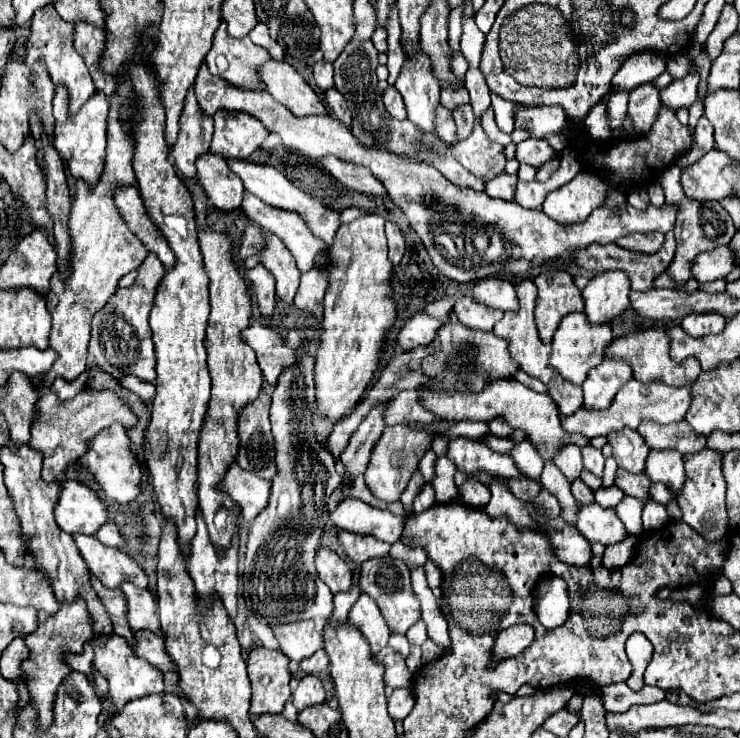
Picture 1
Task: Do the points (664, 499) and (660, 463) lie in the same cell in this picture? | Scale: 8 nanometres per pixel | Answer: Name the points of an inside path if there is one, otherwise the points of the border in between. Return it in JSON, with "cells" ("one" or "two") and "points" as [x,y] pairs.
{"cells":"two","points":[[652,483],[661,482],[662,484],[668,485],[672,490],[674,490],[674,492],[676,492],[677,495]]}

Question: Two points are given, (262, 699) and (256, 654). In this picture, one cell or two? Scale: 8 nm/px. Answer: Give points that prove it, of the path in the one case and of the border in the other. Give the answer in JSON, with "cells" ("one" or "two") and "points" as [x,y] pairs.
{"cells":"one","points":[[259,687]]}

